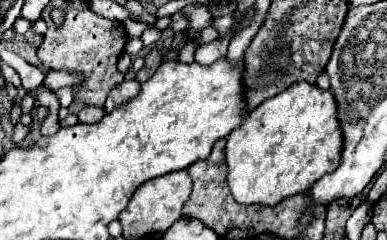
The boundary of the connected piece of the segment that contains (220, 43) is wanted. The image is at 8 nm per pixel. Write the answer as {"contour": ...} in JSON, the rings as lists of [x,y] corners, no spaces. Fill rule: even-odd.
{"contour":[[[227,30],[225,36],[221,36],[221,38],[209,42],[209,44],[199,46],[197,52],[195,52],[195,60],[197,60],[199,64],[203,64],[203,66],[209,66],[209,64],[213,64],[215,60],[223,58],[223,56],[227,54],[227,46],[229,46],[231,36],[233,36],[233,30]]]}

